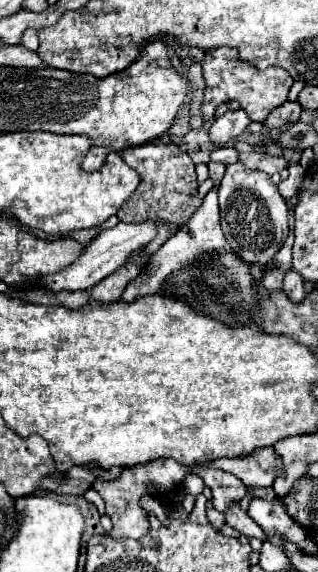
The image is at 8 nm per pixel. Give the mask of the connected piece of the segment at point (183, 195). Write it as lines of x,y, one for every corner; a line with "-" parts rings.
153,141
149,145
139,145
137,149
125,149
121,157
141,177
137,193
133,193
133,197
129,197
129,201
125,201
125,205
117,213
121,221
147,221
161,217
171,217
171,221
189,221
189,217
201,205
201,199
197,195
195,163
185,151
181,151
173,143
165,145

